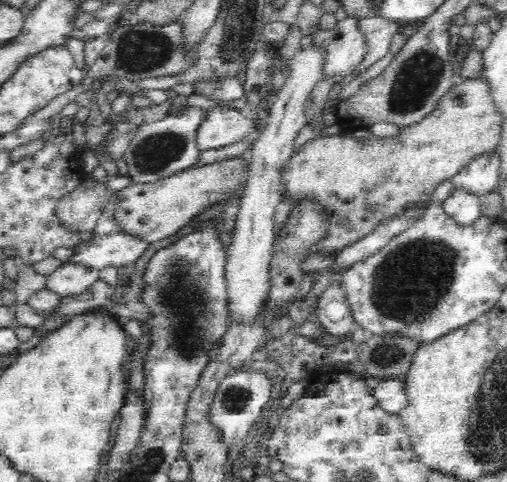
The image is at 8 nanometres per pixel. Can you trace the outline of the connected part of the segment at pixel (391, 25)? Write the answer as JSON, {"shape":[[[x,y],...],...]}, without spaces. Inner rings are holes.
{"shape":[[[381,17],[365,18],[359,20],[359,27],[365,33],[367,39],[367,52],[361,64],[357,66],[355,73],[365,72],[375,62],[379,62],[393,42],[395,32],[400,30],[399,21]]]}

